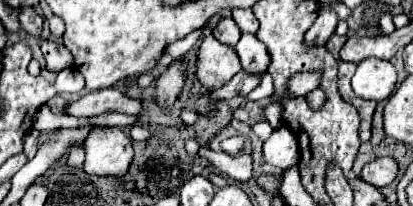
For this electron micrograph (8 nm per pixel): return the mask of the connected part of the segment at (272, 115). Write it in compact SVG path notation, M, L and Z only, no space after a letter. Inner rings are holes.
M271 98L271 104L265 108L265 118L269 120L269 124L273 128L279 128L283 124L283 120L281 120L281 106L275 102L275 98Z

